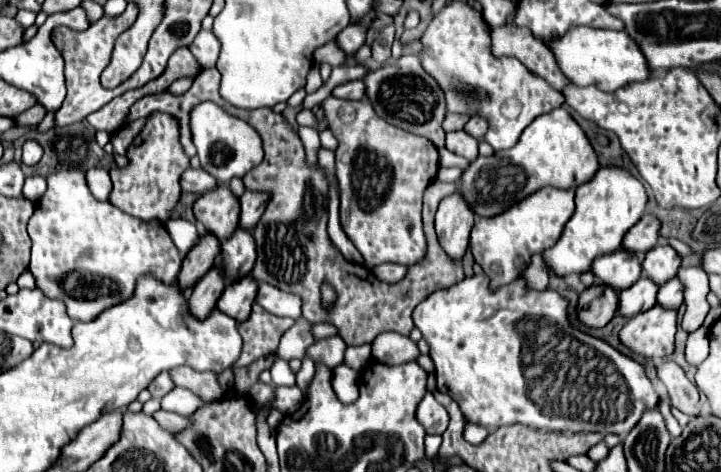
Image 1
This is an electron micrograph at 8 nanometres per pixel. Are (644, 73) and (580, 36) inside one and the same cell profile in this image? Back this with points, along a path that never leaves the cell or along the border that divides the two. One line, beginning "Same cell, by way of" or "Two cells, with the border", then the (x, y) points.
Same cell, by way of (621, 75), (615, 62)

